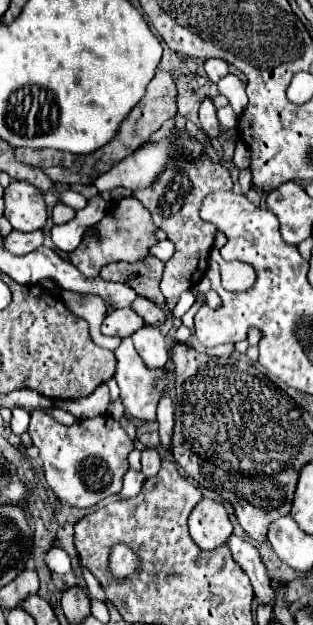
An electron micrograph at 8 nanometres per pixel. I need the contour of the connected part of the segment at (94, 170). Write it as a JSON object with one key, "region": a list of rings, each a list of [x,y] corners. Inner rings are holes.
{"region":[[[158,70],[156,76],[150,80],[144,98],[132,108],[128,118],[122,122],[116,138],[106,146],[90,152],[90,154],[72,154],[72,152],[56,152],[56,150],[32,150],[32,148],[16,148],[16,158],[30,166],[40,166],[52,180],[58,184],[92,184],[100,174],[108,172],[114,164],[124,160],[132,154],[140,144],[144,144],[168,118],[176,116],[176,82],[170,72]]]}

